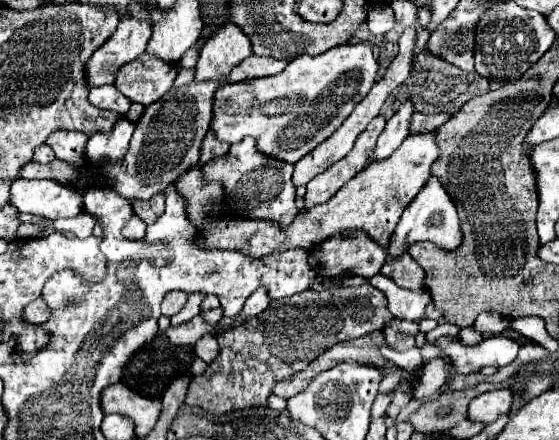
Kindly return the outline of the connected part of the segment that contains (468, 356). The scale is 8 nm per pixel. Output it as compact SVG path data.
M442 336L434 342L440 348L440 358L450 360L452 370L448 378L456 374L474 374L484 366L508 366L514 362L520 346L506 336L484 338L476 346L464 346L458 336Z

